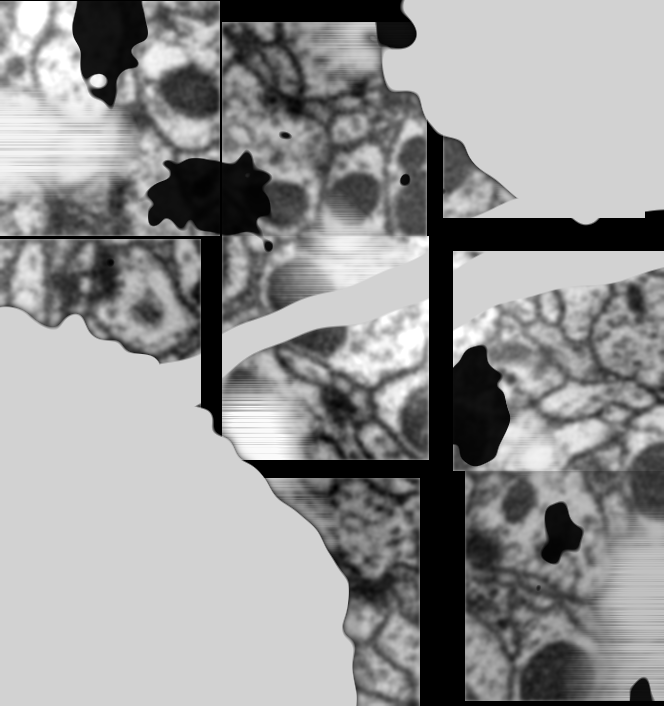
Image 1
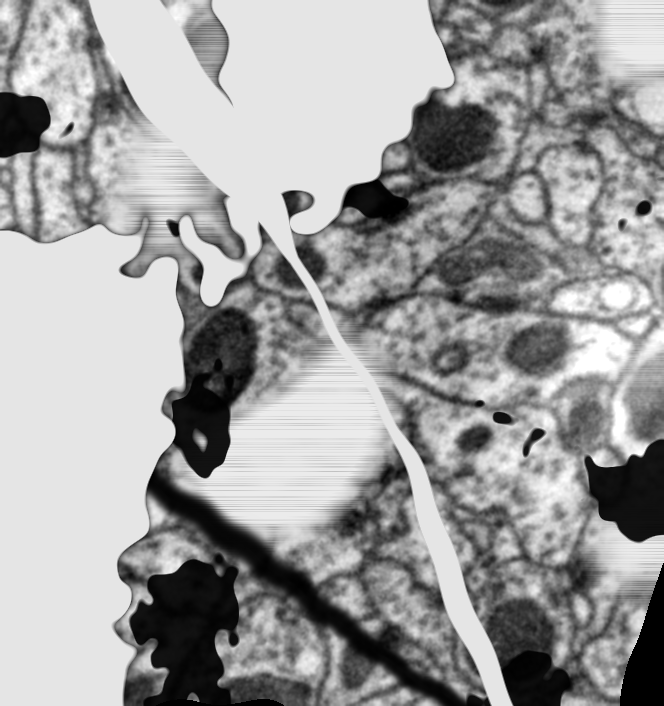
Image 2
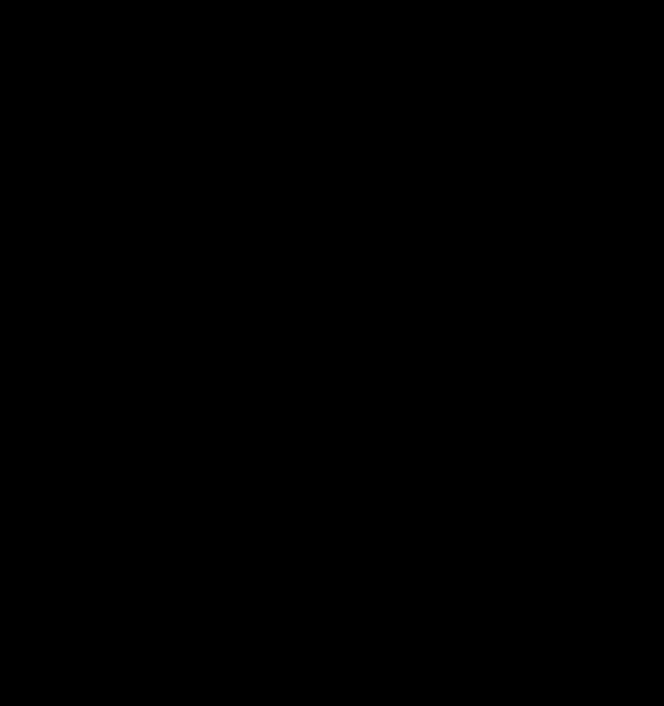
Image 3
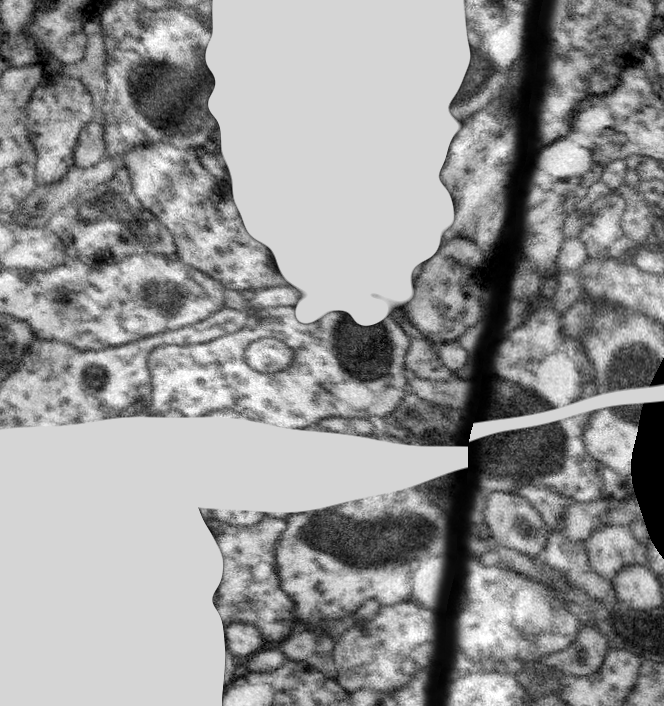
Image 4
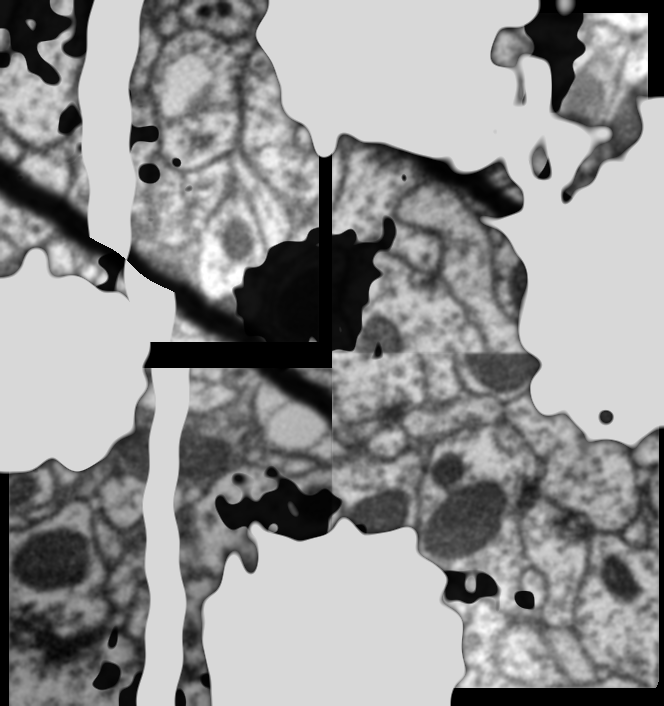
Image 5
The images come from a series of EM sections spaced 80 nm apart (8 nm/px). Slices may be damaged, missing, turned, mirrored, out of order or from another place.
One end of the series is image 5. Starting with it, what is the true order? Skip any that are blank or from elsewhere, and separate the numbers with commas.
5, 1, 4, 2

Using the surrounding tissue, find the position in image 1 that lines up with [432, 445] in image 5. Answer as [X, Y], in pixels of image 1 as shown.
[398, 125]

